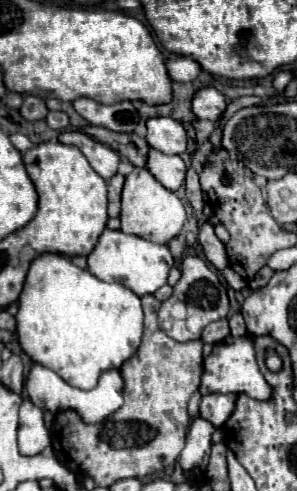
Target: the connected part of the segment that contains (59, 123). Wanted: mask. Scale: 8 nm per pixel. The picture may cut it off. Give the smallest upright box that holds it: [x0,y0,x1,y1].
[45,111,70,130]

